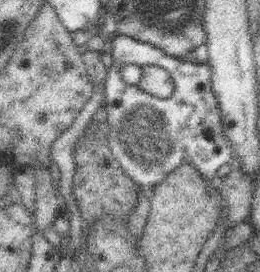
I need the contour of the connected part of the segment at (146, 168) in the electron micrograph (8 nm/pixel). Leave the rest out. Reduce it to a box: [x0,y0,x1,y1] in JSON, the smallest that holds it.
[104,31,234,187]

